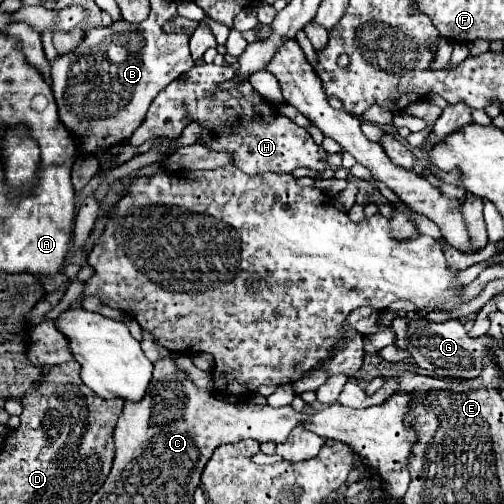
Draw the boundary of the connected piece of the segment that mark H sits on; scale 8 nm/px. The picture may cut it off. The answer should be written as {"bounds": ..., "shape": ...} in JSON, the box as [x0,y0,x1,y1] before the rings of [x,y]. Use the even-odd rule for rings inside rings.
{"bounds":[130,65,326,175],"shape":[[[196,65],[188,71],[186,81],[172,81],[148,109],[144,125],[140,125],[134,135],[130,137],[132,145],[142,145],[150,137],[178,137],[188,121],[198,121],[204,127],[202,143],[206,147],[218,151],[234,153],[234,163],[248,175],[258,173],[290,173],[298,167],[310,167],[316,171],[326,169],[326,159],[322,157],[324,151],[314,143],[310,133],[298,127],[284,115],[276,115],[270,103],[260,97],[258,91],[252,89],[248,81],[232,87],[230,91],[220,91],[218,95],[210,95],[210,89],[216,89],[222,81],[234,77],[234,67],[216,67],[212,65]],[[186,103],[186,111],[182,105]]]}

